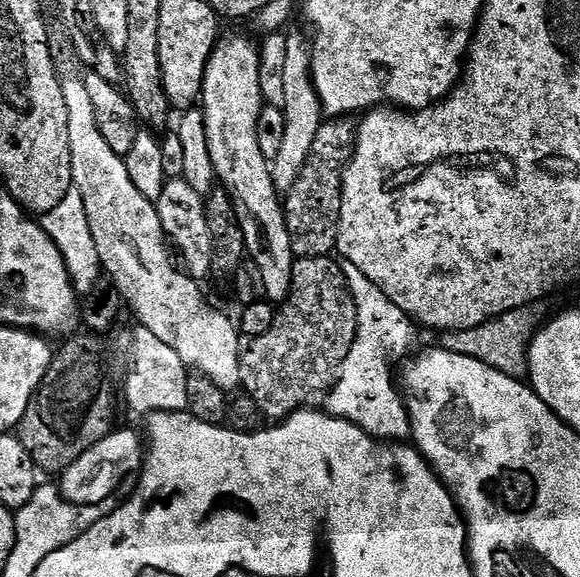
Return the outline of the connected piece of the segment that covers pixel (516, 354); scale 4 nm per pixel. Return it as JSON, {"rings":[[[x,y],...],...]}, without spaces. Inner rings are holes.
{"rings":[[[531,303],[508,311],[504,315],[492,318],[491,321],[480,323],[471,329],[456,329],[441,334],[441,348],[452,351],[456,355],[468,355],[472,359],[480,359],[488,367],[500,371],[515,379],[522,379],[528,373],[528,346],[530,338],[547,320],[545,304]]]}

